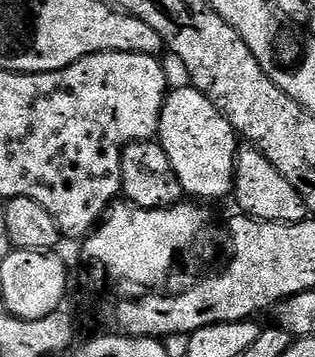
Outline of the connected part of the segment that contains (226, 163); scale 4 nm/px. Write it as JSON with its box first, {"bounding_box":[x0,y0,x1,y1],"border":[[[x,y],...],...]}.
{"bounding_box":[158,87,238,202],"border":[[[191,87],[171,90],[164,98],[158,140],[170,159],[170,167],[174,167],[178,183],[182,183],[189,198],[201,202],[220,201],[233,192],[238,134],[206,95]]]}

